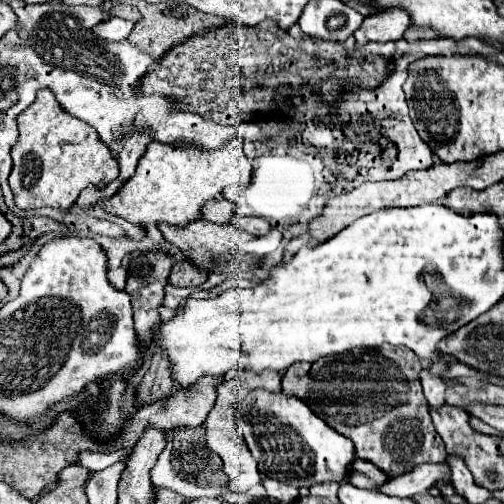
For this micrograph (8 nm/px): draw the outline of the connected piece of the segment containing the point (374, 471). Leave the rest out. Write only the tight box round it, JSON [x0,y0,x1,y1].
[349,460,389,490]

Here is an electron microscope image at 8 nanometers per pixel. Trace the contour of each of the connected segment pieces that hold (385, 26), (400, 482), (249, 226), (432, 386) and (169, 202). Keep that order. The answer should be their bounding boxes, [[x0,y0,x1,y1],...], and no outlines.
[[355,10,411,48],[381,462,451,498],[233,218,271,236],[421,368,445,410],[99,136,251,228]]

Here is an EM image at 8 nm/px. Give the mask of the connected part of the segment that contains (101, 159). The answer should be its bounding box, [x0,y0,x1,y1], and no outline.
[9,90,119,212]

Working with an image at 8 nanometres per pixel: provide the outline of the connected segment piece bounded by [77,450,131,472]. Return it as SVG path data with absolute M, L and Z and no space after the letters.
M121 450L119 452L113 452L113 454L101 454L101 452L91 452L91 454L83 454L79 458L77 464L89 468L91 472L97 472L97 470L103 470L103 468L109 468L113 466L115 462L121 462L121 460L127 460L127 456L131 454L131 450Z

